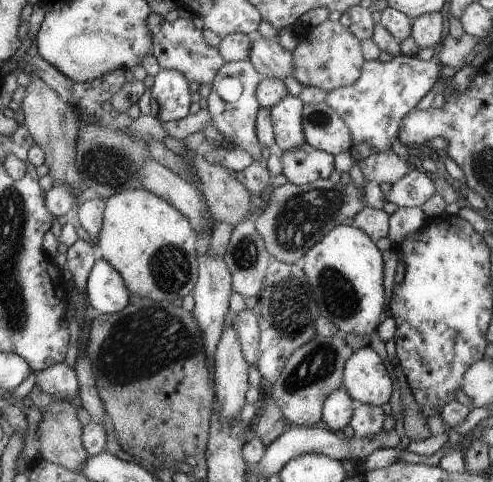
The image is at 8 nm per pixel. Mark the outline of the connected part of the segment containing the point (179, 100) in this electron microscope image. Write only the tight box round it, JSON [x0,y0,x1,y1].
[149,69,191,123]

